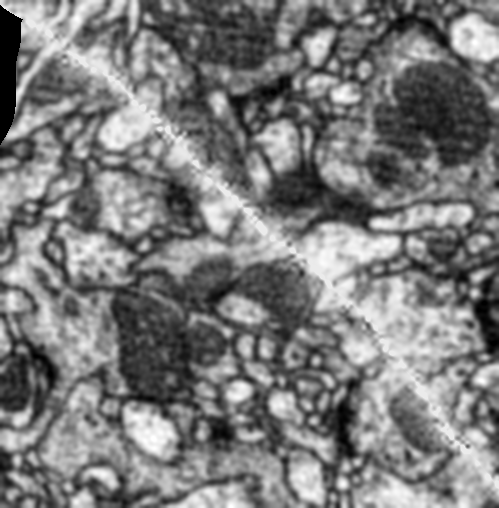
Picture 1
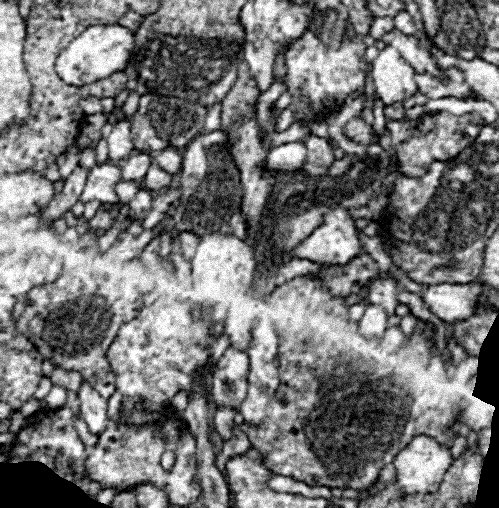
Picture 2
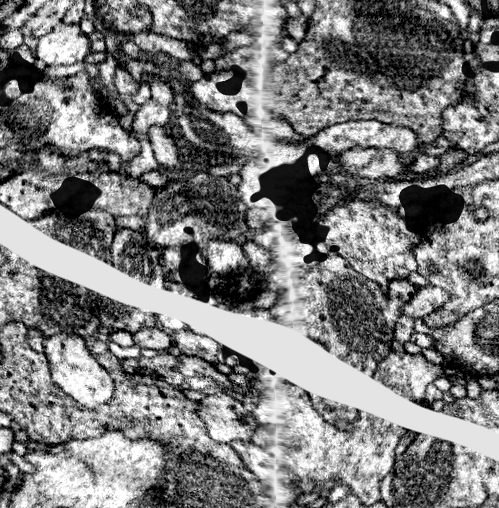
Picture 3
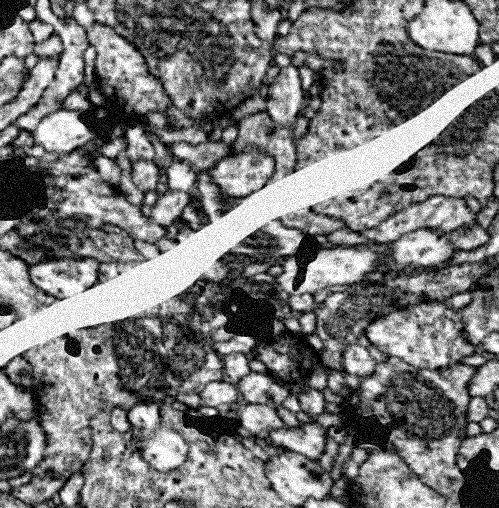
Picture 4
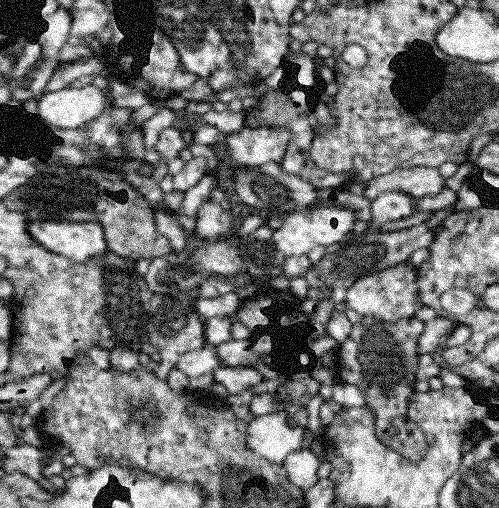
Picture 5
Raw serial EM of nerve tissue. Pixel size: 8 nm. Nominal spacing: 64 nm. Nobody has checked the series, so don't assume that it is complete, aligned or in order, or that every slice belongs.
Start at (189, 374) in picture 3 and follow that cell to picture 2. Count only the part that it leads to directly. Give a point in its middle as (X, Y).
(72, 188)

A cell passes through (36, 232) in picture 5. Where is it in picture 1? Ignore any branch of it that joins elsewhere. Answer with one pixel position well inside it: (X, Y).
(95, 260)

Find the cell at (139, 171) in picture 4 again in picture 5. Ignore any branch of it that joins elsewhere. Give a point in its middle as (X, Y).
(171, 145)

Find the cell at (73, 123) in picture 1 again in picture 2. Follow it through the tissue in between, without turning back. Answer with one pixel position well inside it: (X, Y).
(403, 22)

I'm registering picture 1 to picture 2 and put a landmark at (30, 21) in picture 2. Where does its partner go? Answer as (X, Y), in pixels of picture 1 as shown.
(133, 503)

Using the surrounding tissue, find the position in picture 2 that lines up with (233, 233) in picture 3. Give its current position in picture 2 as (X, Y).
(177, 215)

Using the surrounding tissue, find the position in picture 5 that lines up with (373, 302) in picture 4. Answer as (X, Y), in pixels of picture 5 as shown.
(356, 261)

